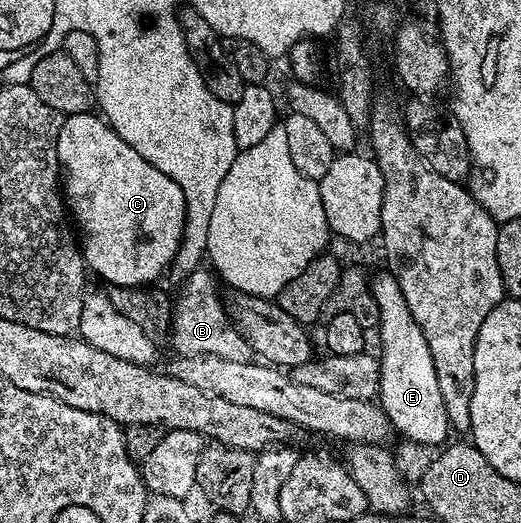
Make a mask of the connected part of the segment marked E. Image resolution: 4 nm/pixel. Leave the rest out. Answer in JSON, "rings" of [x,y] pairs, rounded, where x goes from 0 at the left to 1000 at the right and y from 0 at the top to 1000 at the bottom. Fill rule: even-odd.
{"rings":[[[747,524],[718,528],[714,556],[722,570],[722,585],[729,593],[729,608],[722,641],[733,656],[729,671],[729,746],[722,765],[749,803],[758,828],[781,834],[795,849],[858,847],[868,820],[860,807],[860,792],[852,784],[852,761],[845,755],[845,738],[837,732],[837,700],[829,700],[829,669],[821,669],[821,654],[814,654],[814,639],[806,623],[798,623],[798,608],[791,608],[791,593],[783,593],[783,577],[775,577],[775,562],[768,562],[768,547],[760,532]]]}

